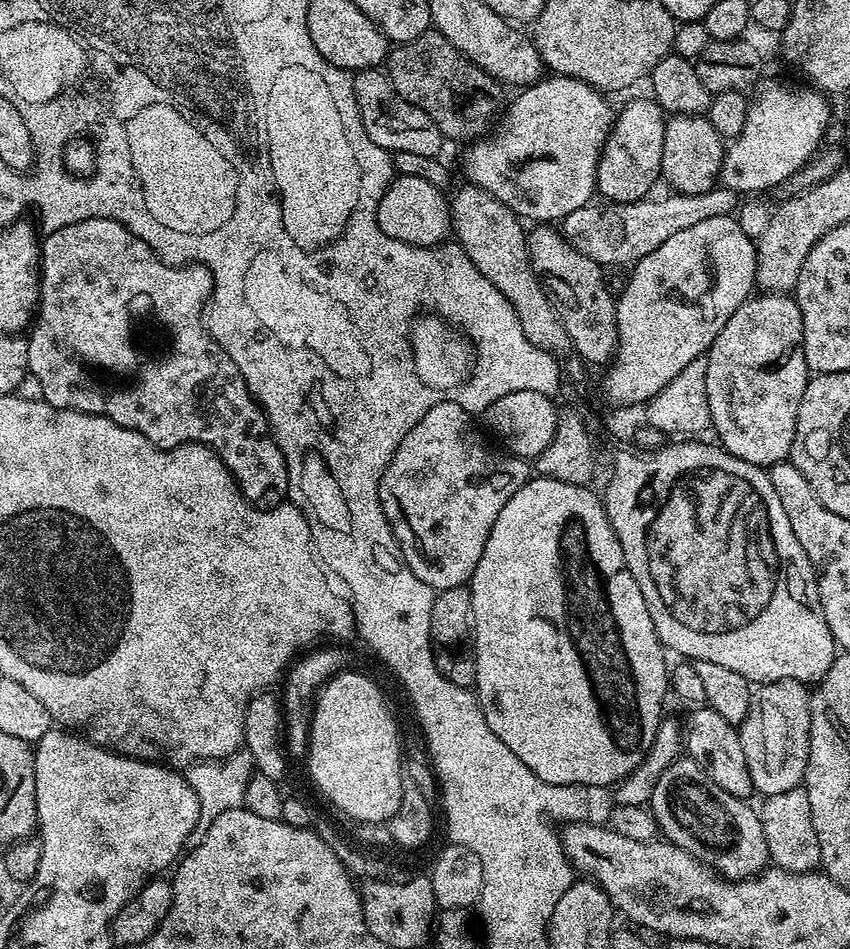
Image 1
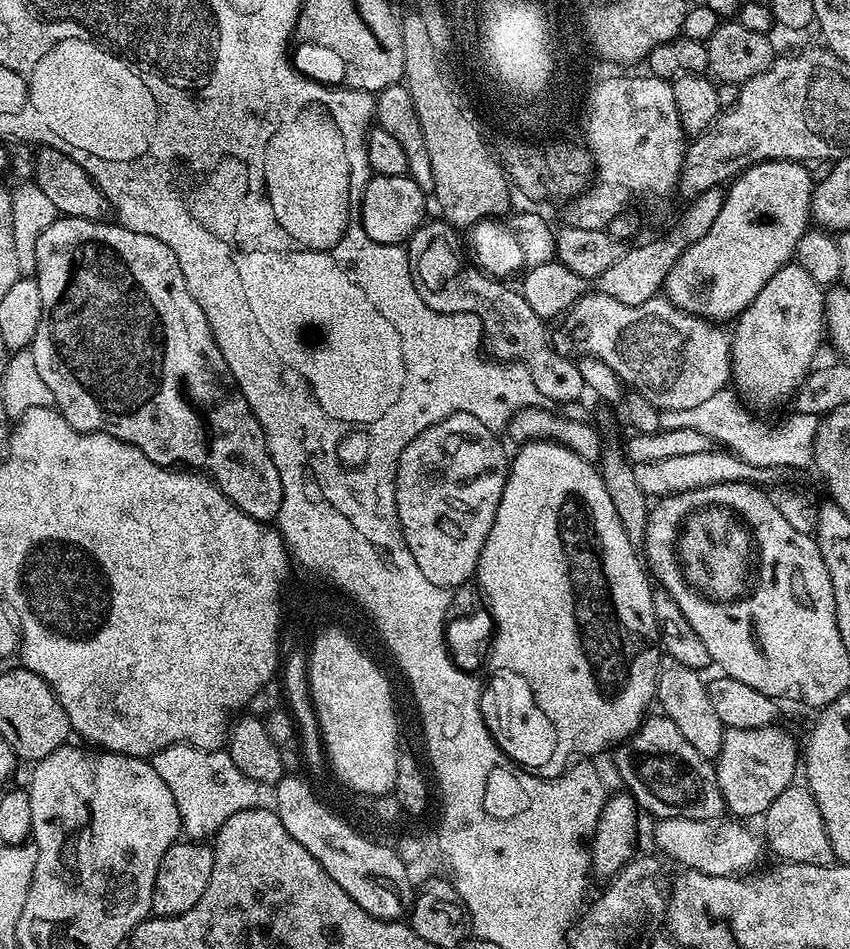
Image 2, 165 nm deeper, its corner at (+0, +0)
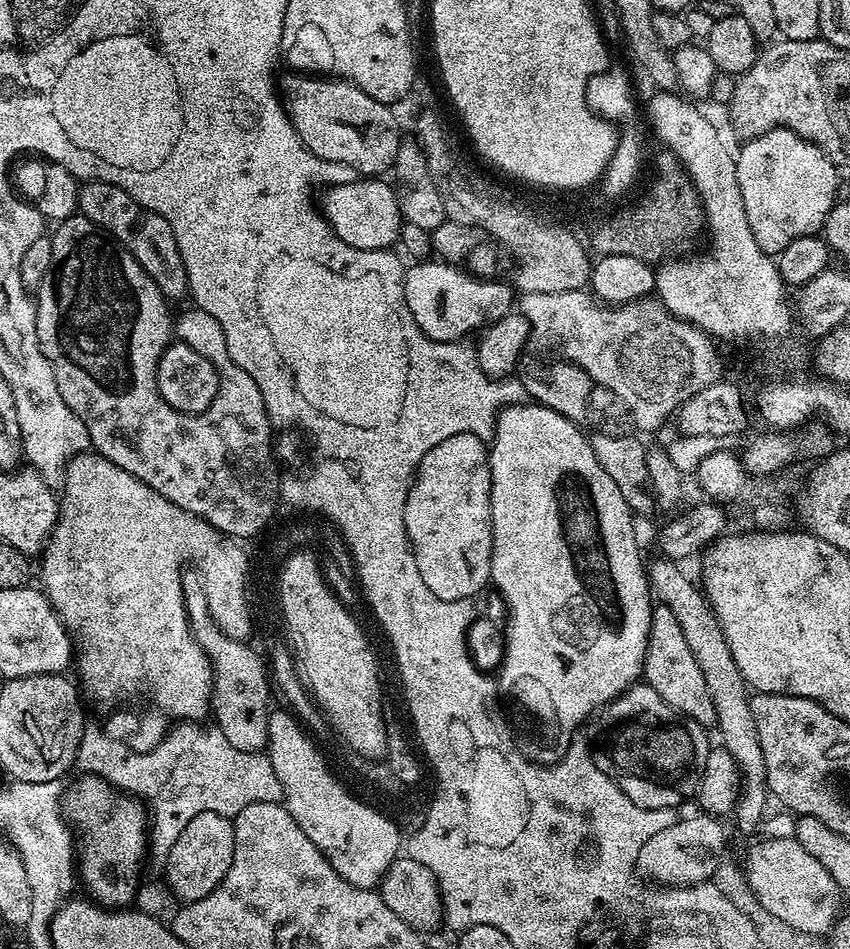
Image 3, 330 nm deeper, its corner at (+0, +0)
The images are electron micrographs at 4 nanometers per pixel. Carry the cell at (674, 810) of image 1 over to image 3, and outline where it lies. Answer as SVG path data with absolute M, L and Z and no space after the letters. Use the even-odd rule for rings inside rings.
M637 682L631 688L617 696L611 703L595 713L596 725L590 735L592 757L602 770L602 774L609 776L640 808L671 808L679 809L679 804L684 800L684 791L700 787L700 774L706 766L706 758L710 751L708 744L709 733L698 722L688 716L675 712L658 690L654 690L646 682Z

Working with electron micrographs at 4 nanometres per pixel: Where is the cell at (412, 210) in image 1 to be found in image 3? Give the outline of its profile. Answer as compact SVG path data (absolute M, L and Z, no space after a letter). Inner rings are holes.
M358 178L349 184L327 189L328 198L322 210L332 231L342 242L362 250L388 250L401 239L402 217L397 189L384 178Z

